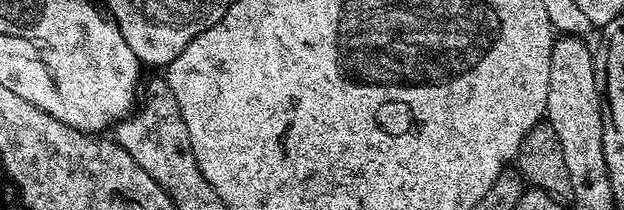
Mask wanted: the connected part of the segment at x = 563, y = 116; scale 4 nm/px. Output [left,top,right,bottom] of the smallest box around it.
[547,35,608,182]

